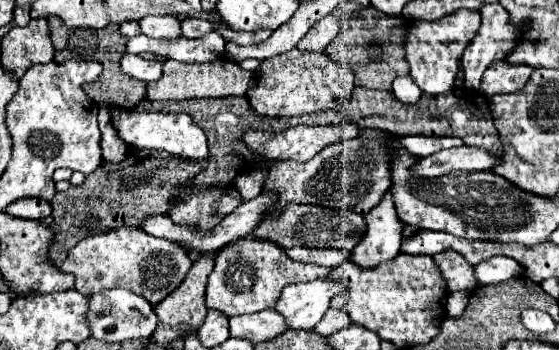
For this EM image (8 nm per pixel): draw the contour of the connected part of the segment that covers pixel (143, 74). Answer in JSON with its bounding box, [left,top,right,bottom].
[122,57,162,81]

